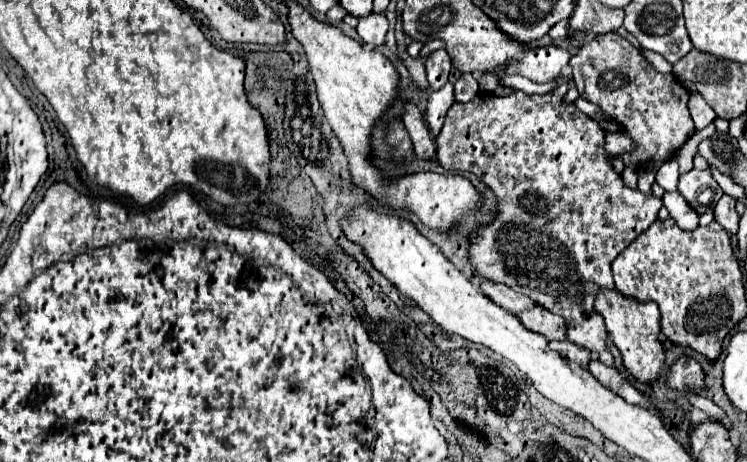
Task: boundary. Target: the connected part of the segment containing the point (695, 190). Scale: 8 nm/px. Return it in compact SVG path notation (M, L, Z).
M692 169L680 177L678 191L698 213L712 211L716 207L716 201L722 197L722 189L714 181L710 171L698 169Z

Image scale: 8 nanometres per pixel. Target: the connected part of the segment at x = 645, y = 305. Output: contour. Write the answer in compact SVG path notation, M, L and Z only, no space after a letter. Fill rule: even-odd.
M598 289L594 309L604 317L606 329L624 357L624 367L642 383L652 383L664 367L664 349L660 343L660 313L654 301L626 297L618 289Z

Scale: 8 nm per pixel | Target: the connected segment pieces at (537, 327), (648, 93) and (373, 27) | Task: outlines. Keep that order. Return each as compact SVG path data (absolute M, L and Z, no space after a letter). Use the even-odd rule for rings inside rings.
M532 309L528 313L520 313L518 319L526 329L544 335L548 341L566 339L566 321L560 315L548 313L546 309Z
M604 33L588 41L584 49L572 55L570 67L580 97L598 105L634 141L632 151L618 155L624 165L644 169L658 161L668 161L692 137L694 121L688 111L690 91L674 75L650 67L640 51L618 33Z
M370 13L362 19L358 19L358 27L356 27L358 35L362 37L364 43L372 43L372 45L382 45L386 39L386 31L388 31L388 19L386 13Z

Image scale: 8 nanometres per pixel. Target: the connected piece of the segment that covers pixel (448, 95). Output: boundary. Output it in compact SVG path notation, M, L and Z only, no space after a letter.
M450 81L442 89L430 93L430 101L428 101L424 117L430 125L432 135L438 135L438 131L442 129L444 117L446 117L448 109L452 107L452 103L454 103L454 85Z

